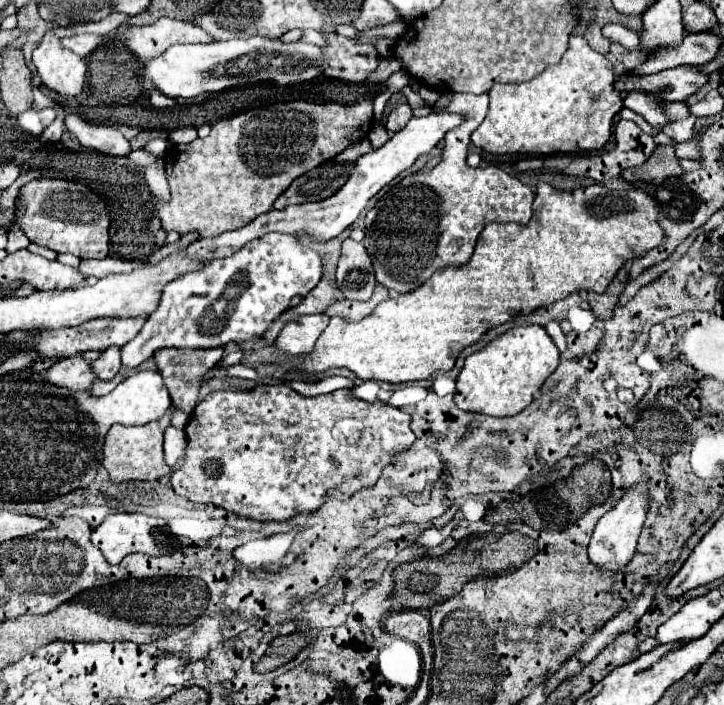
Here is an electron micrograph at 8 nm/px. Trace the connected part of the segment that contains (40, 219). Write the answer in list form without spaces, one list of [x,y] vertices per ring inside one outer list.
[[[38,178],[28,182],[20,188],[24,200],[24,216],[22,216],[22,230],[30,242],[38,246],[46,246],[54,252],[70,252],[78,258],[106,258],[110,250],[110,206],[96,194],[90,186],[82,182],[72,182],[64,178]]]

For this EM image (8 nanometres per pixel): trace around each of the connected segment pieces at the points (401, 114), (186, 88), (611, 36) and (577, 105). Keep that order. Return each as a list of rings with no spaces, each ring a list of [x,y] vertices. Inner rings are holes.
[[[407,103],[396,106],[386,120],[386,128],[392,132],[402,130],[402,126],[406,126],[406,122],[412,118],[412,108]]]
[[[248,38],[210,44],[174,44],[160,56],[146,62],[140,70],[140,80],[146,94],[158,90],[168,98],[194,98],[202,92],[220,92],[230,86],[274,80],[278,84],[308,82],[322,74],[320,48],[304,42],[282,44],[280,40]]]
[[[606,24],[606,26],[602,28],[602,34],[604,34],[608,40],[620,42],[622,46],[626,46],[626,48],[630,48],[630,50],[636,48],[638,42],[640,42],[640,38],[638,38],[636,32],[628,30],[628,28],[620,26],[620,24]]]
[[[582,36],[570,38],[562,60],[524,84],[496,84],[490,92],[490,110],[484,122],[472,132],[472,144],[490,154],[554,154],[576,150],[598,150],[612,135],[613,120],[622,108],[622,98],[614,90],[612,64],[594,52]]]

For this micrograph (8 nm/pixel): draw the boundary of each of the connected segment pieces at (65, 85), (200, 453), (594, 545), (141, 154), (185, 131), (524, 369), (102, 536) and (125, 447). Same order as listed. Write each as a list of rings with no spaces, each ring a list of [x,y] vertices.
[[[44,34],[32,54],[32,62],[42,78],[42,84],[64,96],[78,96],[84,88],[86,60],[66,50],[60,38]]]
[[[276,384],[276,386],[258,386],[254,390],[248,392],[212,392],[208,394],[192,412],[190,422],[184,428],[186,438],[188,438],[188,446],[186,446],[186,456],[182,460],[182,466],[176,468],[170,476],[172,488],[176,494],[192,500],[192,502],[200,502],[200,504],[214,504],[220,506],[240,518],[252,518],[252,520],[288,520],[292,516],[296,516],[298,512],[306,512],[306,510],[316,510],[324,498],[328,496],[336,496],[340,500],[350,498],[354,492],[358,492],[364,486],[374,486],[376,480],[380,478],[382,468],[392,460],[394,454],[408,450],[414,444],[414,432],[410,430],[410,416],[404,414],[398,408],[392,408],[390,404],[384,402],[364,402],[358,400],[350,394],[350,390],[338,390],[332,394],[324,394],[324,396],[302,396],[298,394],[294,388],[290,388],[288,384]]]
[[[646,478],[640,484],[628,488],[624,492],[624,496],[616,502],[616,506],[610,508],[598,520],[598,524],[594,528],[594,534],[592,534],[592,540],[590,540],[590,546],[588,546],[588,556],[594,564],[598,564],[602,568],[608,568],[612,572],[618,572],[632,560],[632,556],[636,552],[636,542],[638,542],[638,536],[640,536],[642,524],[644,524],[646,514],[648,514],[648,496],[650,496],[648,490],[650,490],[650,478]]]
[[[144,149],[132,151],[126,158],[143,166],[151,166],[152,164],[156,164],[157,161],[162,161],[161,158],[146,152]]]
[[[178,128],[174,132],[170,132],[170,140],[174,144],[188,144],[196,138],[196,130],[194,128]]]
[[[538,324],[514,326],[508,332],[494,338],[482,350],[466,356],[464,368],[456,380],[454,402],[468,412],[480,412],[488,416],[514,416],[522,412],[540,390],[544,380],[558,366],[558,348],[546,330]]]
[[[112,514],[98,528],[92,530],[92,544],[102,550],[104,558],[110,564],[120,564],[122,558],[132,552],[146,552],[154,556],[168,554],[176,546],[176,540],[162,518],[152,518],[144,514]]]
[[[156,422],[132,428],[114,424],[106,434],[102,466],[108,470],[114,484],[126,480],[160,480],[162,476],[166,476],[162,474],[162,440],[156,440]]]

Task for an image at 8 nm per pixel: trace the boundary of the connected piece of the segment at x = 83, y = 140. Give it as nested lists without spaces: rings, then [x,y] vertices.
[[[76,110],[66,112],[64,124],[78,138],[78,142],[86,148],[94,148],[110,156],[126,156],[130,152],[130,144],[120,134],[118,128],[104,126],[104,124],[92,124],[84,120]]]

